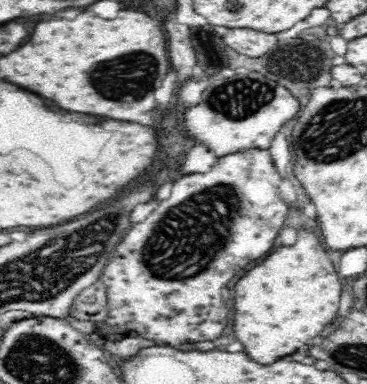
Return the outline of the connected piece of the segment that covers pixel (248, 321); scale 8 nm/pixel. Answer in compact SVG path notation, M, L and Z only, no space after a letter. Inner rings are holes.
M305 227L297 228L296 234L293 244L277 246L235 282L235 336L261 364L305 346L339 312L341 282L321 238Z

